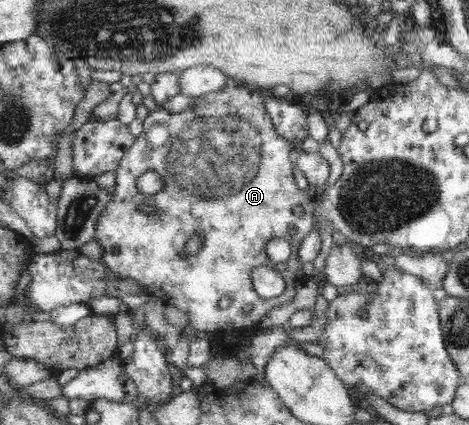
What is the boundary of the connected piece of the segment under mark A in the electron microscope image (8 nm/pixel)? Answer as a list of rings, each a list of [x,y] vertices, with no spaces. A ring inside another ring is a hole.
[[[231,83],[219,92],[209,93],[197,99],[196,107],[191,112],[171,114],[166,108],[161,108],[161,110],[157,109],[150,113],[143,122],[143,133],[135,140],[133,146],[127,150],[127,154],[120,160],[121,162],[118,170],[115,171],[115,190],[109,194],[109,200],[107,200],[105,208],[103,208],[103,212],[99,214],[97,224],[95,224],[94,239],[96,242],[99,242],[103,248],[104,252],[101,262],[108,268],[110,274],[118,278],[133,278],[133,280],[137,280],[143,288],[155,292],[155,296],[162,298],[165,305],[176,306],[187,312],[190,316],[190,325],[198,332],[198,338],[210,341],[212,350],[215,352],[216,356],[220,356],[225,350],[233,348],[233,346],[237,344],[237,340],[245,337],[245,330],[261,322],[263,316],[265,316],[273,306],[291,300],[293,294],[295,294],[295,288],[303,282],[297,279],[297,270],[299,270],[299,266],[301,266],[301,261],[299,261],[298,257],[298,249],[301,242],[307,237],[307,234],[310,234],[312,231],[314,205],[312,201],[307,199],[307,195],[303,193],[303,190],[297,188],[297,184],[294,182],[293,164],[291,164],[291,158],[289,158],[292,148],[292,146],[290,146],[291,142],[282,139],[282,137],[277,134],[276,129],[271,123],[271,118],[269,118],[265,111],[265,102],[266,100],[259,94],[259,90],[251,90],[247,88],[247,86]],[[141,204],[151,206],[154,210],[149,213],[138,212],[138,207]],[[289,224],[297,226],[297,232],[295,232],[295,234],[289,234],[289,232],[287,232],[287,226],[289,226]],[[195,236],[203,241],[201,249],[197,254],[193,254],[193,256],[181,256],[185,244]],[[271,238],[283,238],[289,242],[292,254],[285,262],[276,263],[267,257],[265,246]],[[257,267],[271,268],[279,272],[281,277],[283,277],[285,288],[283,288],[283,291],[279,295],[271,298],[263,298],[257,294],[252,281],[252,272],[254,268]],[[227,296],[229,297],[229,306],[226,309],[221,309],[219,307],[219,300]],[[247,304],[251,304],[252,308],[246,313],[243,311],[243,308],[245,308]]]

